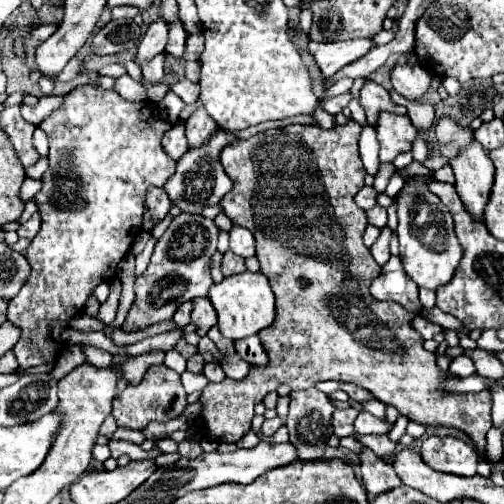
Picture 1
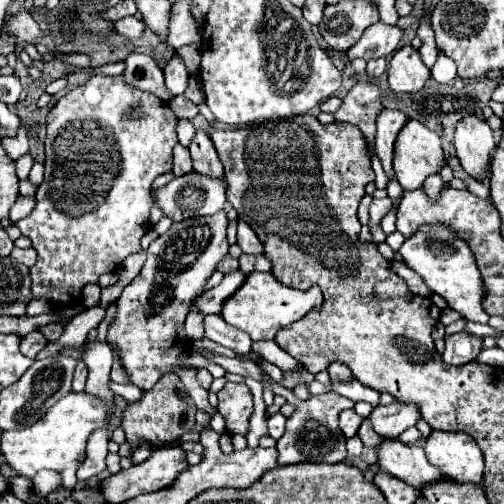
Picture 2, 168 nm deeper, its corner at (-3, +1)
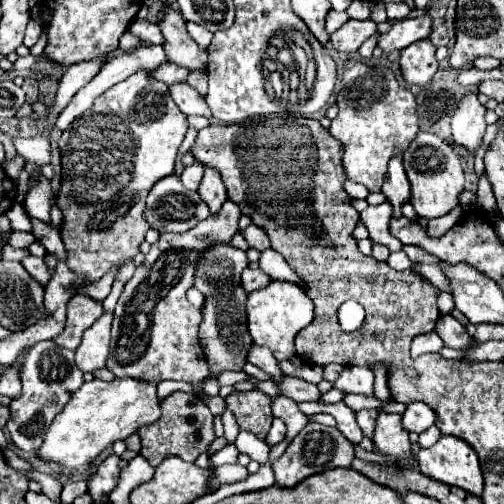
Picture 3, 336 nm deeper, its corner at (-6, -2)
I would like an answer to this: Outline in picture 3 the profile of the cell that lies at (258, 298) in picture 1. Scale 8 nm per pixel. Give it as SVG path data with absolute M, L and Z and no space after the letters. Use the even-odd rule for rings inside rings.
M274 280L270 286L248 294L246 312L248 312L248 330L254 338L254 344L270 348L278 360L290 360L296 356L294 338L304 326L308 326L314 320L314 304L306 296L306 292L296 284L280 280Z

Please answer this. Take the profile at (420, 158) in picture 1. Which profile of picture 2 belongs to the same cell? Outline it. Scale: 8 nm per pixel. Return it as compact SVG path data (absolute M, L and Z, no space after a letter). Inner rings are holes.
M439 174L430 175L424 182L425 192L429 195L429 197L431 197L432 201L437 199L443 186L444 183Z

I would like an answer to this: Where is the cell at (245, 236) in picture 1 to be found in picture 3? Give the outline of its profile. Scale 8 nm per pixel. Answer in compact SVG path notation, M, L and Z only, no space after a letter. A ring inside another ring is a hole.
M250 224L246 230L242 230L242 236L246 238L246 242L250 244L250 248L256 248L260 252L264 252L266 248L270 248L270 240L268 240L268 234L258 228L256 224Z

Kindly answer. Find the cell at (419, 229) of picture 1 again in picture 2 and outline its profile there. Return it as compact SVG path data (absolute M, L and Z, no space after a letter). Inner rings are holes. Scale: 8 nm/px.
M423 225L413 237L405 239L399 253L405 265L413 269L415 273L419 273L425 285L433 293L441 295L449 303L451 309L459 311L463 319L477 321L477 323L489 321L489 315L481 307L485 287L481 281L479 269L475 265L475 257L469 245L465 245L465 241L461 241L461 237L453 233L453 229L449 229L447 225Z

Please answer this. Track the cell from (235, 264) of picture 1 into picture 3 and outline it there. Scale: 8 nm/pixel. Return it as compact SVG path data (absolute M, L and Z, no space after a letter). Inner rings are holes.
M216 244L216 248L208 248L204 256L200 256L200 264L196 264L196 280L194 286L204 294L206 302L202 308L202 324L200 324L200 344L204 348L210 378L204 384L204 392L208 396L216 396L220 392L218 374L224 370L240 372L248 362L248 348L254 344L252 336L248 336L248 316L244 312L244 288L240 288L242 270L248 268L248 256L244 250L234 248L232 244Z

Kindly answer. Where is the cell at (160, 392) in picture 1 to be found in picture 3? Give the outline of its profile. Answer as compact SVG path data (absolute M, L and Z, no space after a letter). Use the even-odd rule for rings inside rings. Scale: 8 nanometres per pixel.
M174 392L166 400L162 400L162 418L156 424L144 426L138 430L142 438L142 456L152 464L158 466L168 456L180 456L186 462L194 462L202 452L210 448L214 442L214 416L202 404L202 400L194 394Z

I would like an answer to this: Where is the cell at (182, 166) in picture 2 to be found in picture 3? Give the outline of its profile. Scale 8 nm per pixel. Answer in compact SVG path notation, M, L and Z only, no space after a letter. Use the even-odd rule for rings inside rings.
M192 164L192 166L184 168L184 172L182 172L180 178L182 178L182 184L184 184L188 190L198 190L202 176L204 176L204 166Z

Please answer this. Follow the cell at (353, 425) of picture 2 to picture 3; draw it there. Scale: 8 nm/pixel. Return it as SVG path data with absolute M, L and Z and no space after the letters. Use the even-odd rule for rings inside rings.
M343 401L336 404L320 404L320 402L310 402L310 404L300 404L304 414L318 414L318 412L330 412L337 422L337 428L352 443L359 443L362 440L362 432L354 418L354 410L348 408Z

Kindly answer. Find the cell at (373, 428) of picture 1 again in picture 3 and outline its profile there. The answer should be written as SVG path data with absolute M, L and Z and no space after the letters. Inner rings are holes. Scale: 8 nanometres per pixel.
M412 402L408 404L406 412L402 414L402 424L408 432L424 432L436 422L436 412L428 408L424 402Z

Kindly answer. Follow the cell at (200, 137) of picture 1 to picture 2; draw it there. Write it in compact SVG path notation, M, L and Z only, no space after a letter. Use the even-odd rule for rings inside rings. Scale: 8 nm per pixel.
M199 129L189 145L191 159L193 159L193 169L203 173L203 175L213 175L221 177L223 175L223 165L217 157L217 151L213 149L213 141L207 131Z

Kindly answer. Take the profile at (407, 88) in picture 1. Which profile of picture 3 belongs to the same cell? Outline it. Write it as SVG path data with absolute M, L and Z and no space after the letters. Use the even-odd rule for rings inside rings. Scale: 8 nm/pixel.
M418 40L402 50L400 68L406 82L412 84L426 84L432 80L434 72L438 70L436 48L430 40Z

